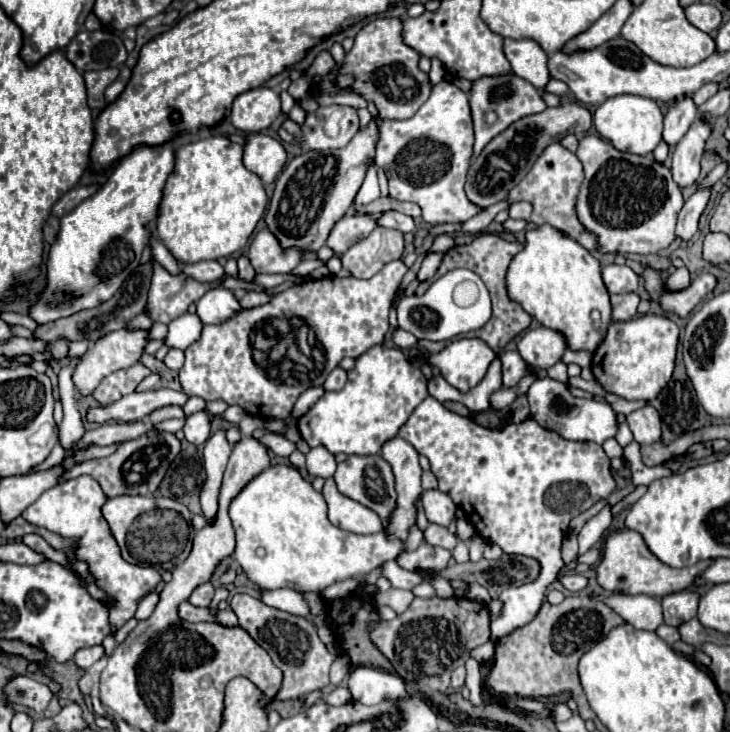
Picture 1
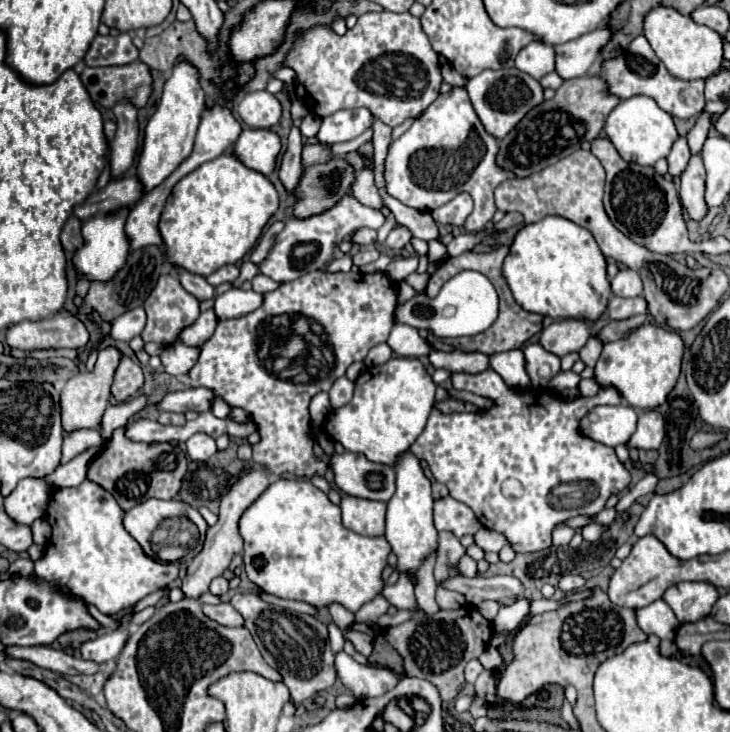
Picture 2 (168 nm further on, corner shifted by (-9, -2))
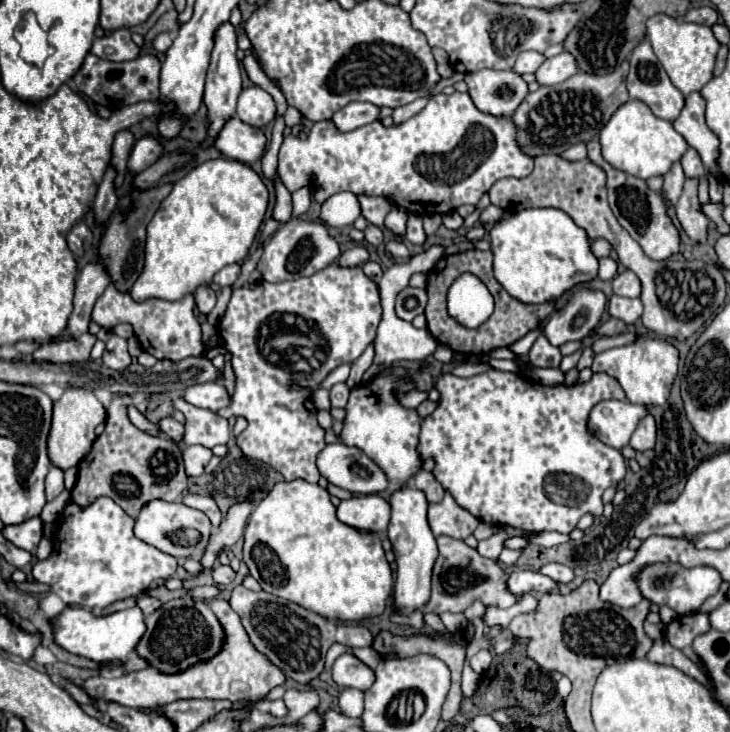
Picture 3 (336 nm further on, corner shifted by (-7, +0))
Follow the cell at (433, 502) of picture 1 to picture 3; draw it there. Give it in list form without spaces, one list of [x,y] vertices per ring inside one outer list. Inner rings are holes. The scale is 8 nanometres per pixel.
[[[446,493],[442,503],[432,503],[428,507],[428,523],[436,537],[448,535],[454,539],[466,539],[478,527],[478,519],[456,505],[454,497]]]

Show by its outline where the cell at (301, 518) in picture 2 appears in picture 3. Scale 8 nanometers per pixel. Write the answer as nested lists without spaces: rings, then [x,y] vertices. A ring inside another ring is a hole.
[[[302,479],[292,483],[276,483],[274,489],[254,509],[244,537],[244,563],[264,591],[336,621],[364,621],[384,613],[394,583],[382,543],[376,533],[358,533],[354,527],[340,523],[328,491],[320,485],[312,485]]]

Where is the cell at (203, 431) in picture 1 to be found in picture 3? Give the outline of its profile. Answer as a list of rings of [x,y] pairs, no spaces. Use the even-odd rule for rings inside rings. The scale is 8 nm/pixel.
[[[200,445],[184,447],[184,465],[186,465],[186,475],[188,477],[200,477],[204,473],[204,467],[212,459],[212,451]]]

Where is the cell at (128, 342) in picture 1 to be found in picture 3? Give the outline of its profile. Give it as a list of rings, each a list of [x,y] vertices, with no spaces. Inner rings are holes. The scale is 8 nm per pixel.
[[[70,387],[66,393],[54,403],[54,415],[52,415],[52,427],[48,435],[48,457],[52,467],[58,467],[62,471],[70,467],[78,467],[78,463],[88,455],[92,449],[92,443],[96,439],[96,425],[104,423],[106,411],[102,403],[96,399],[96,395],[88,389],[76,389]]]

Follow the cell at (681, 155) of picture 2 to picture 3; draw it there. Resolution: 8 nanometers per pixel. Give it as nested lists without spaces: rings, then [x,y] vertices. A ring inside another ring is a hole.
[[[674,163],[672,169],[664,175],[664,187],[662,187],[662,193],[664,193],[664,199],[672,205],[676,205],[680,193],[682,193],[682,185],[684,185],[686,177],[684,177],[684,171],[680,167],[680,163]]]

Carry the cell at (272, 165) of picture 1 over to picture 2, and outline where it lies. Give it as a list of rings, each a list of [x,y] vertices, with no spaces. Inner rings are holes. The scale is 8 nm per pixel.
[[[244,129],[238,137],[236,145],[232,147],[232,153],[240,157],[240,161],[262,173],[270,175],[278,169],[278,155],[282,151],[280,137],[270,129]]]

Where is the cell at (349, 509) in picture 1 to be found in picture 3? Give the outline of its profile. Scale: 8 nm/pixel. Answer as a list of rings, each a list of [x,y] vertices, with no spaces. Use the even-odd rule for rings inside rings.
[[[360,495],[340,501],[336,517],[350,527],[382,533],[390,523],[390,505],[380,495]]]

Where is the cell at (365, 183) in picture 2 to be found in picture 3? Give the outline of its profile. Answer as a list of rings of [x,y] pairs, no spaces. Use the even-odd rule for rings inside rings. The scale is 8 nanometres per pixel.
[[[358,195],[360,205],[362,205],[362,215],[372,223],[378,225],[380,229],[384,229],[384,217],[386,213],[392,209],[392,203],[384,197],[366,197],[366,195]]]

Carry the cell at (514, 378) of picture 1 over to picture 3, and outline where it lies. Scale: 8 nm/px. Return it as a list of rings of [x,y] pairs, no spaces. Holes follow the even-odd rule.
[[[540,335],[530,353],[528,353],[528,361],[534,365],[534,367],[558,367],[560,365],[560,349],[558,347],[552,347],[552,343],[548,343],[548,339],[544,335]]]

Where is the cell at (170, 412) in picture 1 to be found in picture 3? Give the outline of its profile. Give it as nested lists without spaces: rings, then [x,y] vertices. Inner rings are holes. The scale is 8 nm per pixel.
[[[174,417],[162,419],[162,421],[160,421],[160,429],[162,429],[172,441],[176,441],[178,445],[182,445],[182,443],[180,443],[180,435],[184,435],[184,425],[178,423]]]

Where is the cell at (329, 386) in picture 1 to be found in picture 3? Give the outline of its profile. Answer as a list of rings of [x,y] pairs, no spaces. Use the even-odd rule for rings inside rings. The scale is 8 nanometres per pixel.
[[[346,383],[334,385],[330,389],[330,403],[332,403],[332,407],[346,407],[348,395],[350,395],[350,389],[346,387]]]

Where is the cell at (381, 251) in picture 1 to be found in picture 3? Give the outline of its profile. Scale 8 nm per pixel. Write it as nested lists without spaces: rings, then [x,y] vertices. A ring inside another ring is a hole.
[[[356,245],[354,249],[348,249],[340,255],[338,265],[340,267],[354,267],[354,265],[362,265],[368,261],[368,251],[362,245]]]

